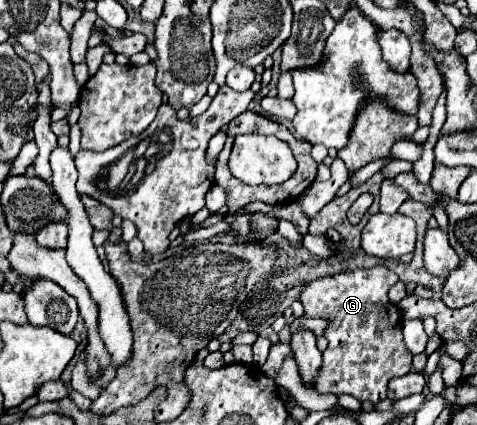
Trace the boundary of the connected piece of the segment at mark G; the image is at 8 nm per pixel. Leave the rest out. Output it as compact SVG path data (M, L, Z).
M376 266L370 270L352 270L352 272L318 278L304 288L300 296L300 302L304 304L304 316L328 320L328 326L324 330L324 336L328 338L328 348L324 350L324 362L322 362L320 376L316 378L316 388L320 392L350 394L358 398L360 402L370 400L372 404L376 404L386 398L388 382L394 376L408 374L406 370L412 368L412 356L408 354L404 340L402 340L402 326L400 326L402 316L400 316L398 306L388 300L388 290L396 282L398 282L398 274L394 274L386 266Z

